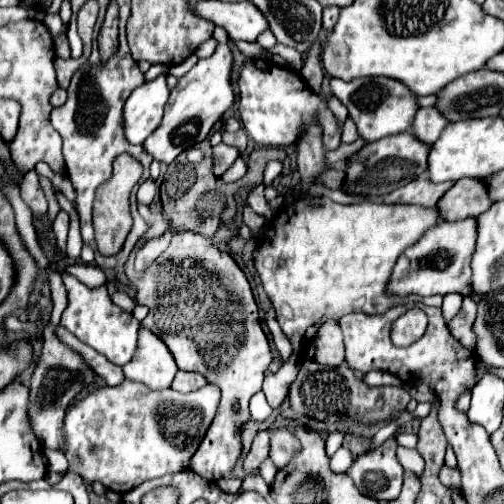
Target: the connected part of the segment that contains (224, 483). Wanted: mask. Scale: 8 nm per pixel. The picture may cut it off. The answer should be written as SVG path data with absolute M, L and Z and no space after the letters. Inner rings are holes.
M221 478L218 480L217 484L223 492L228 494L236 494L240 490L242 482L243 480L239 478L229 480Z

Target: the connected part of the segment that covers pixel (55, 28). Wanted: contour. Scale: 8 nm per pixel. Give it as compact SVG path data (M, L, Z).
M47 14L45 16L45 24L47 24L47 28L49 28L49 32L53 36L57 36L57 34L63 32L63 20L61 20L59 14Z

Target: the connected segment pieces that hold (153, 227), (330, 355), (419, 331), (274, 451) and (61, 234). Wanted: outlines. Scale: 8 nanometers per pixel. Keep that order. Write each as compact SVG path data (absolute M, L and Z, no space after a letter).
M139 204L137 210L143 216L143 220L149 224L149 230L145 232L145 236L161 236L167 230L167 220L163 218L163 214L151 214L149 206L143 206L143 204Z
M327 320L317 336L309 342L315 346L313 360L325 366L339 366L345 360L345 348L343 348L343 332L339 328L337 320Z
M409 308L391 326L391 342L398 347L411 345L423 336L427 328L427 316L421 308Z
M277 428L277 430L269 430L269 458L273 460L273 464L277 468L283 468L295 450L299 450L299 442L295 440L295 436L287 430L287 428Z
M61 210L57 214L57 218L53 220L53 232L57 238L57 244L61 250L65 250L65 242L67 242L67 232L69 232L69 214L65 210Z

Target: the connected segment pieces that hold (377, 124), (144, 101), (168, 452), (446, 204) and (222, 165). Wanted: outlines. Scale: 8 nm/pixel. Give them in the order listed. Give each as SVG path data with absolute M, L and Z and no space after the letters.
M373 76L373 78L355 78L355 80L331 80L331 92L347 106L349 116L355 120L359 136L367 142L379 140L383 136L407 132L411 128L411 120L415 120L415 108L417 96L411 92L403 82L391 80L385 76Z
M167 74L157 76L155 80L143 82L137 86L125 102L125 136L131 144L143 144L151 132L159 126L163 118L165 104L169 100Z
M125 380L119 386L105 386L77 402L67 410L65 416L65 434L67 434L67 450L65 456L69 460L71 472L83 476L85 482L101 482L105 488L127 494L131 488L137 488L145 480L159 478L165 474L175 474L189 468L189 460L199 448L207 428L211 426L221 392L215 384L207 384L195 392L181 394L175 390L149 390L145 384Z
M459 180L439 200L439 214L443 220L477 218L481 212L491 208L493 200L487 194L485 180Z
M219 144L213 148L213 160L215 160L215 166L213 166L213 172L217 176L223 176L223 172L235 162L235 158L239 156L239 150L237 148L231 148L227 144Z

